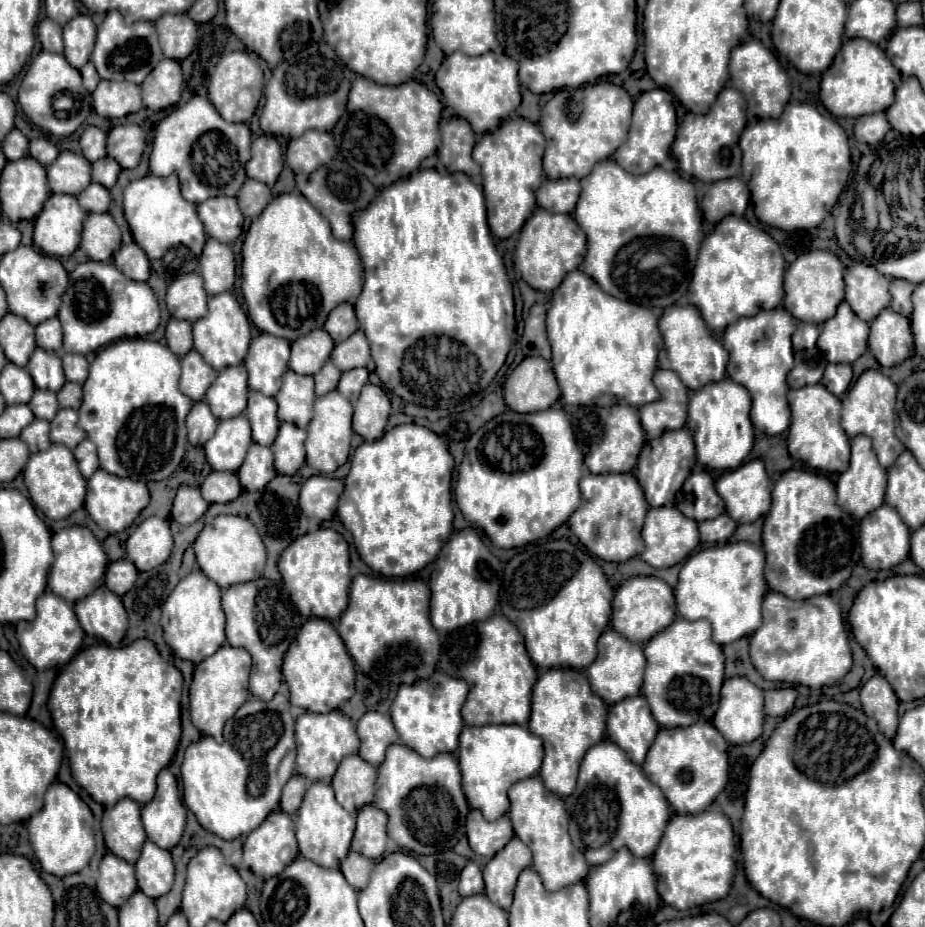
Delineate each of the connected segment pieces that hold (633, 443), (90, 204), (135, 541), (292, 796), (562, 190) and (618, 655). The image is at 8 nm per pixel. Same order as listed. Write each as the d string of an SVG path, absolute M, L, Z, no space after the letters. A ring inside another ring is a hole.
M587 406L587 410L595 410L595 414L601 420L601 434L595 438L595 442L583 450L585 454L585 464L593 474L603 474L603 472L631 472L637 464L637 456L643 448L645 442L645 432L639 422L639 410L633 406L609 406L609 408L597 408L597 406Z
M91 182L91 186L87 186L87 190L83 190L77 198L85 212L107 212L111 202L109 190L105 186L99 186L97 182Z
M151 516L143 520L135 532L129 536L125 552L131 562L135 562L137 570L147 572L153 570L171 556L173 536L169 530L169 520Z
M301 774L291 776L281 794L281 810L287 812L289 816L295 816L303 802L305 790L307 790L307 778L303 778Z
M565 178L565 180L547 180L537 190L537 204L547 212L561 212L571 214L575 210L575 204L579 200L579 180L577 178Z
M607 628L599 642L597 642L597 658L593 660L593 664L587 668L587 678L591 682L591 690L607 704L615 704L623 698L635 696L641 690L643 684L643 670L645 670L645 656L643 656L643 648L639 644L629 642L627 638L623 638L619 632L615 632L613 628Z

